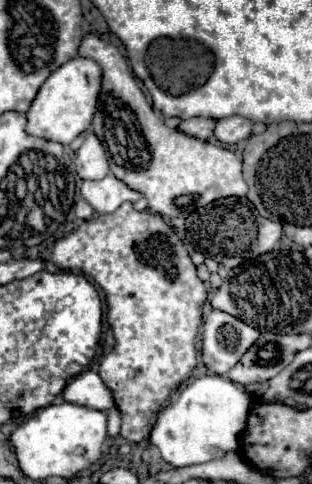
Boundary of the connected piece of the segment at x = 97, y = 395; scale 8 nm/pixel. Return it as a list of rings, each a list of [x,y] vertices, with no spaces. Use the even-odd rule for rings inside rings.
[[[86,370],[78,374],[74,380],[70,380],[62,390],[62,398],[66,402],[74,402],[94,410],[110,410],[114,406],[112,392],[106,388],[102,378],[92,370]]]

